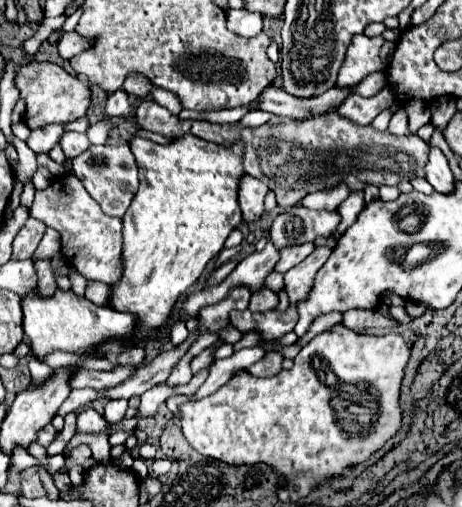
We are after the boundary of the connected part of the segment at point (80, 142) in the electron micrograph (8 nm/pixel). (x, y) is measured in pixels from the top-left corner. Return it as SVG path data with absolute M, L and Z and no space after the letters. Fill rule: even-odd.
M66 132L60 140L62 152L66 158L74 158L78 154L82 154L82 150L86 150L90 146L90 140L86 138L86 134L80 132Z

